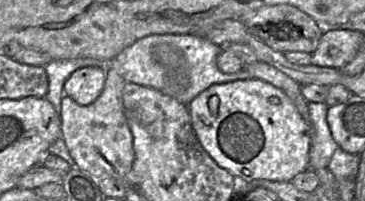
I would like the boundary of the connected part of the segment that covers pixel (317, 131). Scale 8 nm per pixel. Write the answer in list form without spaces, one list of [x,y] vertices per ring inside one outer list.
[[[310,102],[309,104],[312,140],[307,169],[318,170],[328,167],[333,154],[340,148],[334,140],[327,122],[329,108],[327,103]]]

